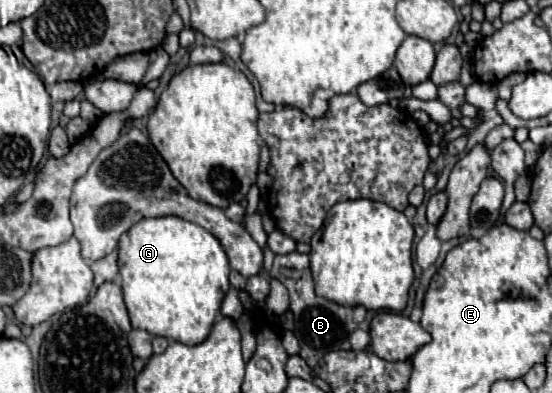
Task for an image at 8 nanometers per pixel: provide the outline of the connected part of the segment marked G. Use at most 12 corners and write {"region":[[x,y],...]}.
{"region":[[178,216],[118,242],[132,328],[200,344],[230,290],[220,240]]}

